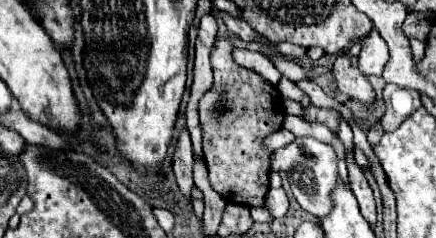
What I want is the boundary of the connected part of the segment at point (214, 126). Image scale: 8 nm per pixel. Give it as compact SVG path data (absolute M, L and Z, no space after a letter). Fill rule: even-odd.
M219 39L211 51L211 65L215 73L215 85L199 101L199 121L203 129L203 153L209 167L211 187L227 201L257 207L265 205L269 191L269 157L271 151L263 147L263 139L283 127L285 109L279 91L259 77L255 71L237 65L231 57L233 43ZM229 85L229 89L223 89ZM221 99L227 99L227 111L217 113Z

